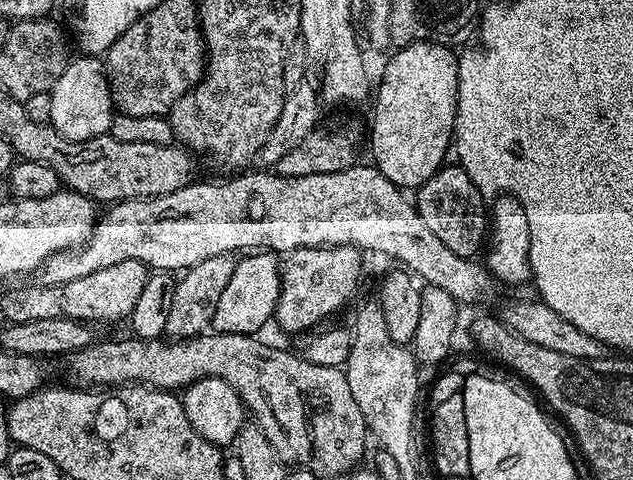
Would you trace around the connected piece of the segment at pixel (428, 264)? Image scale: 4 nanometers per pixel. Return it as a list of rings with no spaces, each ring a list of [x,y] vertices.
[[[356,163],[341,171],[300,177],[283,177],[278,171],[261,171],[265,173],[243,171],[232,176],[235,177],[232,181],[196,180],[160,197],[112,204],[108,208],[111,210],[96,220],[95,230],[91,232],[84,245],[66,253],[54,253],[35,268],[34,284],[73,283],[73,279],[93,275],[93,271],[113,267],[113,263],[125,263],[125,259],[139,261],[151,271],[176,271],[175,269],[186,271],[210,257],[222,253],[234,254],[236,252],[234,249],[259,251],[266,246],[271,251],[280,251],[279,249],[290,251],[322,245],[353,245],[360,251],[368,249],[371,253],[384,253],[387,257],[396,257],[399,260],[396,262],[414,274],[420,282],[423,280],[427,285],[441,287],[441,291],[449,291],[449,295],[453,295],[453,299],[460,306],[475,305],[478,301],[489,300],[495,293],[497,282],[491,276],[486,264],[482,260],[462,257],[449,251],[449,247],[445,247],[445,243],[441,243],[441,239],[437,239],[437,235],[433,235],[433,231],[425,227],[418,209],[408,198],[407,201],[403,198],[406,196],[399,186],[389,183],[389,179],[385,179],[385,175],[381,175],[381,171],[376,169],[374,164],[366,164]]]

